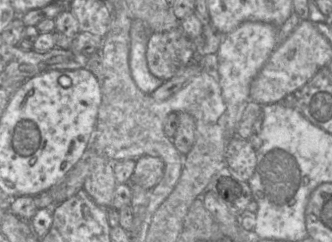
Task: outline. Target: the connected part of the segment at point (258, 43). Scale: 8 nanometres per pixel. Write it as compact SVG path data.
M246 21L232 32L224 35L216 56L218 62L217 80L227 106L228 138L236 136L238 110L250 100L250 85L277 46L278 28L270 23Z

